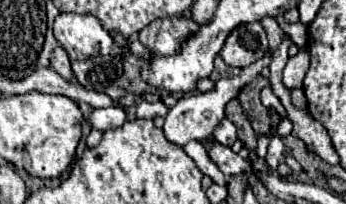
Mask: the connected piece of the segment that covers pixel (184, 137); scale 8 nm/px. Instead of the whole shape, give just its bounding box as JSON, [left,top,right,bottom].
[162,51,272,147]

